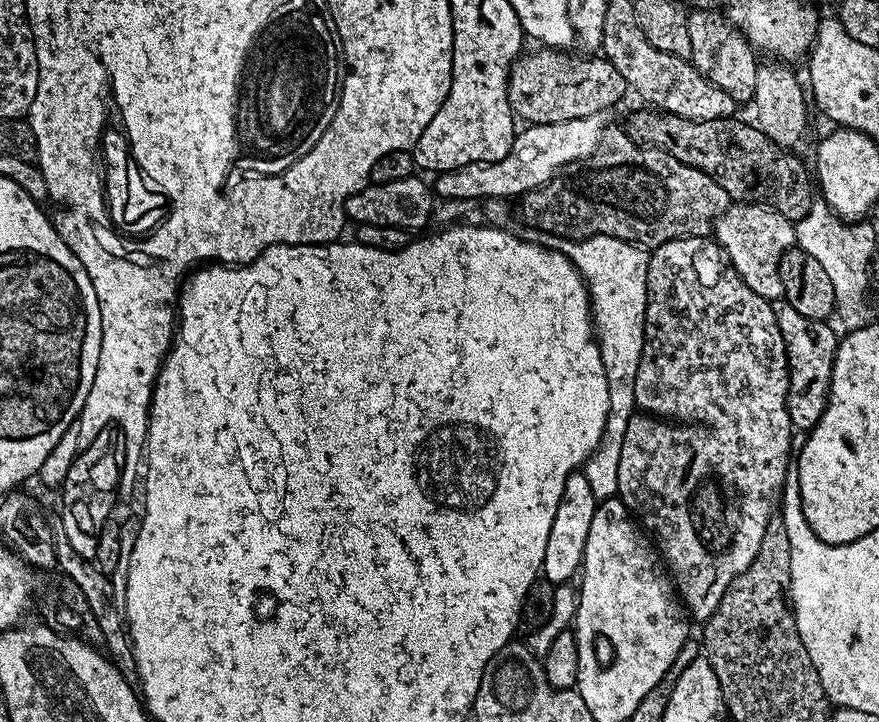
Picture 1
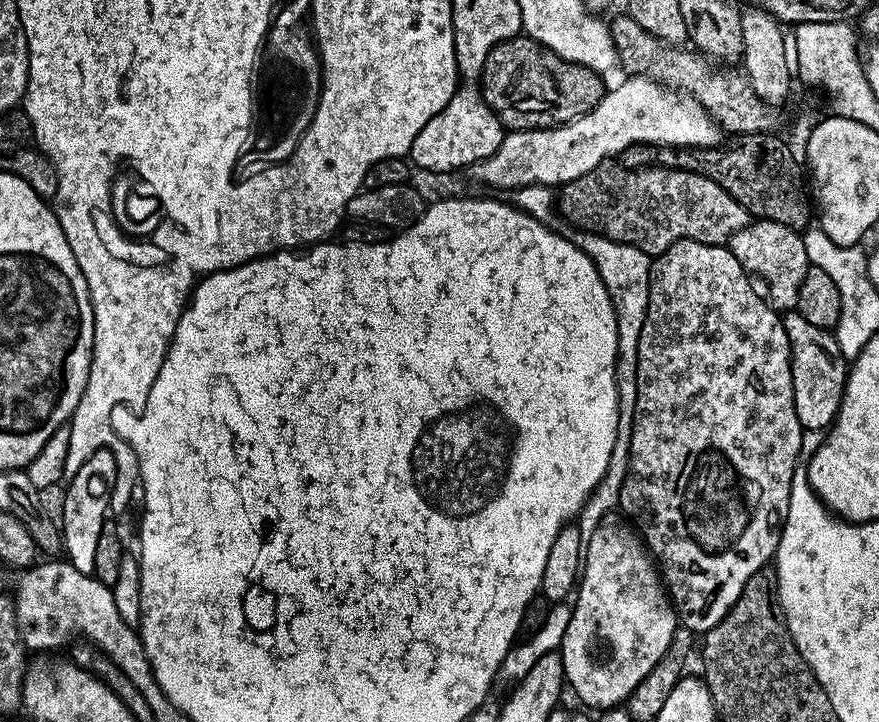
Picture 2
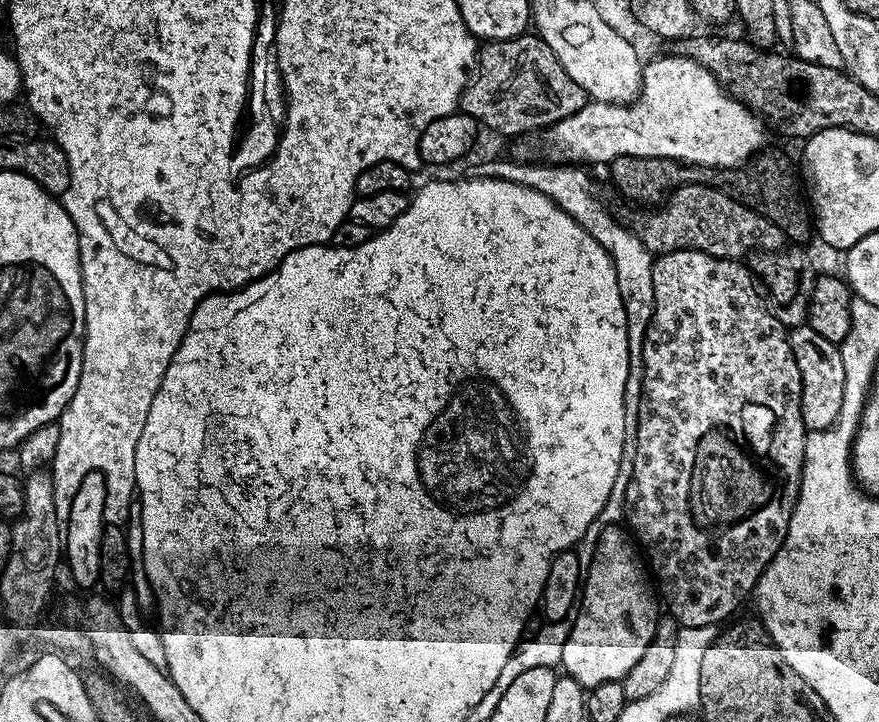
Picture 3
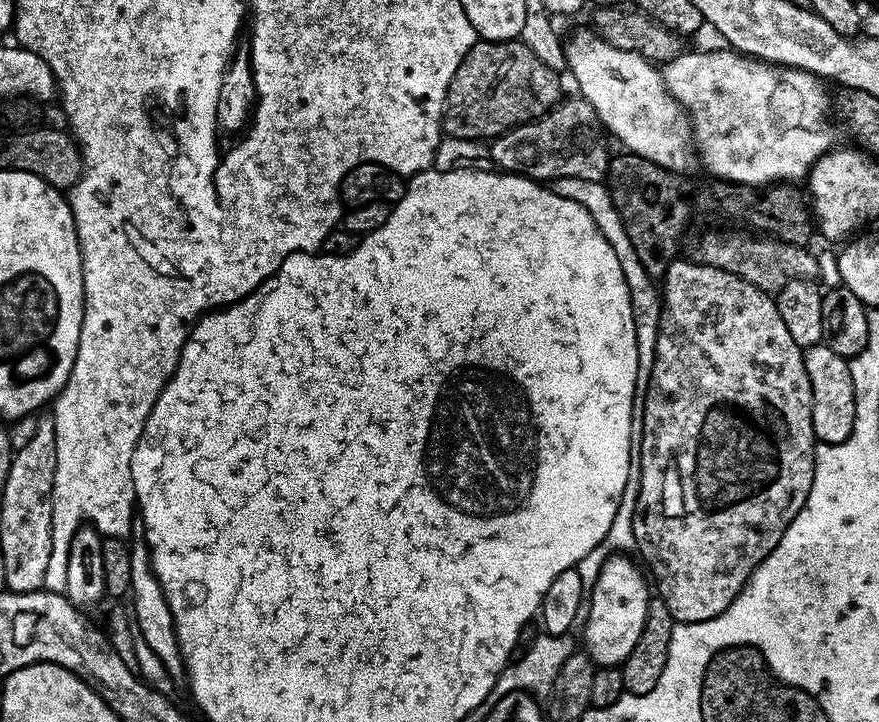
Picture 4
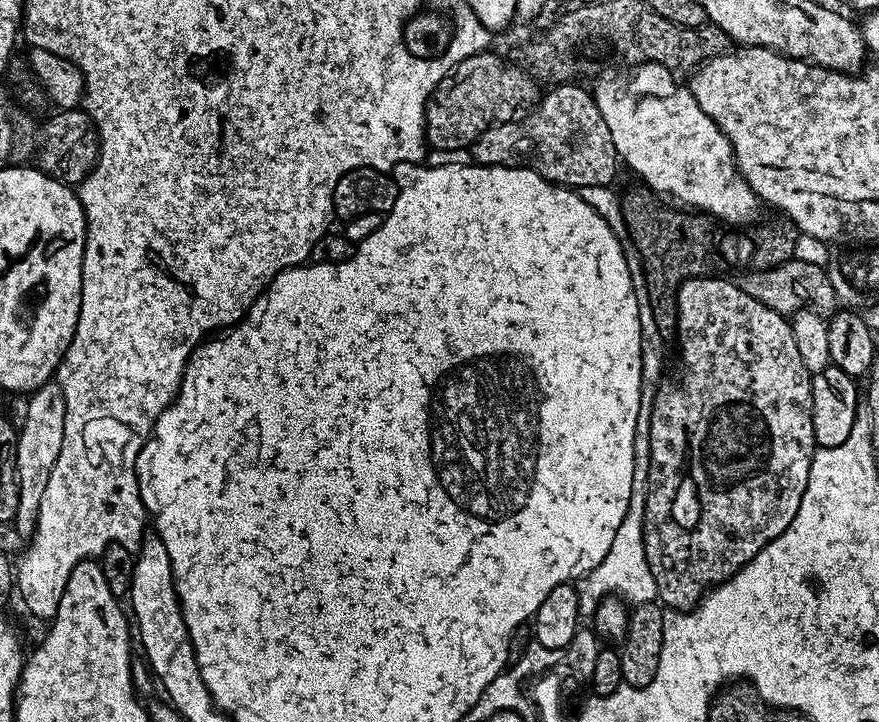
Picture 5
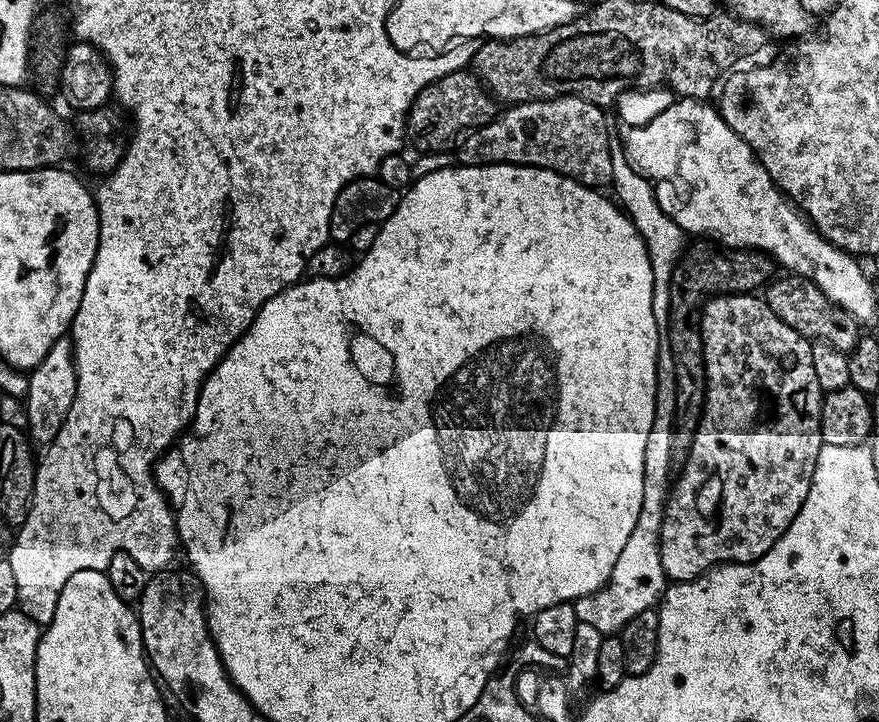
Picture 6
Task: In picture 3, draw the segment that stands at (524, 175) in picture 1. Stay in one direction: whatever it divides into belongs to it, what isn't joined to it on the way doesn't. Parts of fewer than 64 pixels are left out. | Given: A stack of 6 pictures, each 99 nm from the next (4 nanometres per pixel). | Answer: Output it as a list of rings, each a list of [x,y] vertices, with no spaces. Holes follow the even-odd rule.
[[[663,54],[643,65],[640,92],[630,104],[585,102],[582,110],[547,129],[545,136],[548,137],[544,144],[548,147],[547,159],[552,162],[608,166],[619,156],[665,156],[709,170],[727,170],[753,159],[765,147],[764,128],[765,121],[741,100],[733,100],[721,88],[714,74],[710,74],[710,70],[702,67],[697,60],[691,60],[689,56]]]

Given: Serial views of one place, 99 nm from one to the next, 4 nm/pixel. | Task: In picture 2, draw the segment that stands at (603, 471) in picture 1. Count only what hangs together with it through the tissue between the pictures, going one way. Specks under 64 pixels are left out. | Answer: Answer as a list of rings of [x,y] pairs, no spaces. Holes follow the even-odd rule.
[[[568,226],[563,229],[564,235],[570,242],[574,242],[574,246],[578,246],[585,254],[594,262],[594,266],[598,266],[598,270],[602,274],[602,282],[606,282],[606,290],[610,294],[610,298],[614,302],[614,310],[618,318],[618,326],[620,327],[620,337],[618,338],[618,354],[620,357],[616,360],[616,385],[618,386],[618,394],[620,395],[620,417],[618,418],[618,438],[614,438],[614,454],[610,454],[610,466],[606,466],[606,474],[602,474],[602,482],[598,482],[598,486],[591,494],[588,495],[588,501],[584,503],[584,507],[580,510],[578,517],[578,527],[580,529],[580,543],[586,546],[589,542],[590,535],[597,529],[598,522],[602,522],[602,518],[613,515],[620,507],[620,491],[622,490],[622,482],[626,478],[626,470],[628,469],[628,455],[630,454],[630,434],[632,433],[632,419],[634,418],[634,406],[636,405],[636,395],[638,394],[638,386],[636,385],[636,367],[638,366],[638,338],[641,336],[642,322],[646,318],[646,310],[649,304],[649,286],[650,286],[650,270],[652,269],[652,258],[645,254],[644,251],[638,250],[629,244],[623,244],[617,240],[611,240],[605,236],[600,236],[597,232],[586,232],[575,226]]]

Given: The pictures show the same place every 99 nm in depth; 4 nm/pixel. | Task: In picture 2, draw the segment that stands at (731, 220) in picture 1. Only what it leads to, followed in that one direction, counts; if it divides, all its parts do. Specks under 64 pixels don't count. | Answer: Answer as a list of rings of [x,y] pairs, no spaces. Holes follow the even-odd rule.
[[[756,218],[742,230],[738,230],[738,234],[731,236],[726,247],[732,251],[734,258],[738,258],[745,272],[753,277],[761,276],[768,283],[766,299],[777,312],[783,314],[795,309],[802,278],[806,278],[806,270],[810,266],[804,237],[797,229],[782,222]]]

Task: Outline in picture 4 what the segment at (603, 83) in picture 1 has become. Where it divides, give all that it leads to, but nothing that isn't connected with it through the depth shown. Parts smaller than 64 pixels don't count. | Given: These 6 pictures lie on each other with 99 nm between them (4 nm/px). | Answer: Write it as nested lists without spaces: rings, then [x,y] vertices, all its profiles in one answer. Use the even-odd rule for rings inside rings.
[[[519,38],[481,40],[466,54],[448,87],[442,132],[456,140],[485,140],[536,120],[559,104],[561,77]]]

